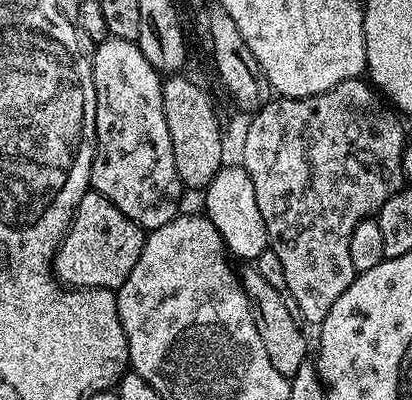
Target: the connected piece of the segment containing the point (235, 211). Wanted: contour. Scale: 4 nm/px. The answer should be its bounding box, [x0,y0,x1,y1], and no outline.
[203,165,269,261]

